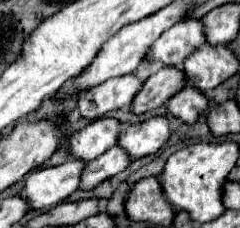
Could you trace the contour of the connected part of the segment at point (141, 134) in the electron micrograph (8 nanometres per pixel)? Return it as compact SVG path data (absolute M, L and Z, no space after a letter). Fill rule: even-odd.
M151 117L143 123L123 127L117 143L125 153L129 153L129 157L141 159L141 157L157 153L165 145L169 135L171 135L169 119Z

